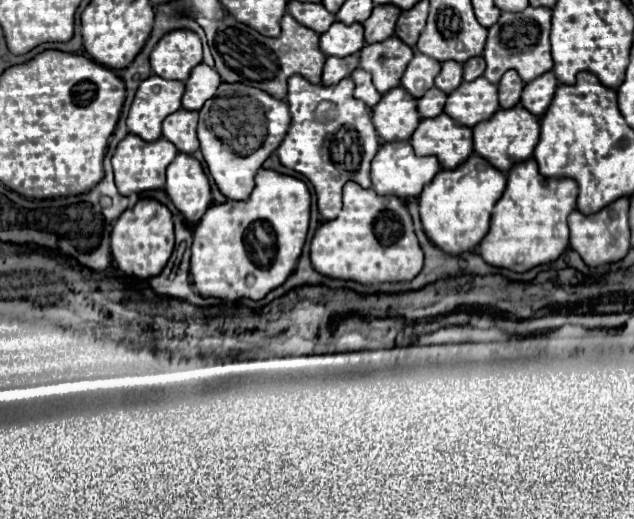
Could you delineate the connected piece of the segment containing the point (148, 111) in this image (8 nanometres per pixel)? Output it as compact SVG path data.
M156 74L142 80L126 118L128 130L146 142L158 140L164 118L180 108L182 94L184 82L164 80Z

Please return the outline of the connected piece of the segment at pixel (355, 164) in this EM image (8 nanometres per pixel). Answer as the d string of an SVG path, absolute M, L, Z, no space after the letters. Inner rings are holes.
M294 74L288 80L288 106L292 124L276 152L286 168L296 170L312 182L318 196L318 210L326 220L334 220L342 210L342 186L348 180L358 182L362 188L370 188L370 162L380 148L380 138L372 124L372 110L362 100L356 100L352 92L352 78L344 78L334 86L310 84L300 74ZM342 126L352 126L358 132L358 140L354 150L350 150L350 162L342 158L340 164L336 164L332 160L330 144Z

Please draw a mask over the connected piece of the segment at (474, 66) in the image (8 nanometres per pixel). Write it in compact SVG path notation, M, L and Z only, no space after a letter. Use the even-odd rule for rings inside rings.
M476 56L468 62L464 62L464 80L470 82L470 80L480 78L484 74L484 68L486 68L486 62L484 62L482 56Z

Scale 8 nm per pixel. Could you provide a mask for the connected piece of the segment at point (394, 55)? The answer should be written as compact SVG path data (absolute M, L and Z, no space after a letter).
M392 36L384 42L368 44L360 50L360 68L368 70L380 94L400 86L400 78L412 60L412 48Z

